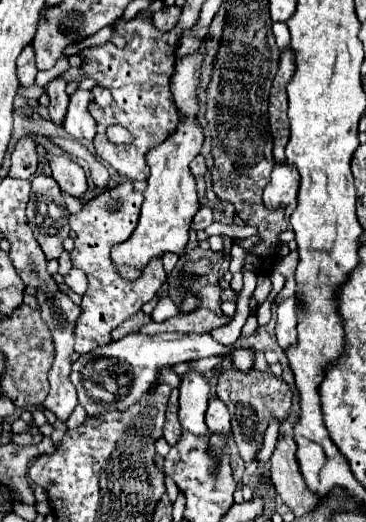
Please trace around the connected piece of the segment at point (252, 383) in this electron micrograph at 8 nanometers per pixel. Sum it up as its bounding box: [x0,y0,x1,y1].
[218,369,292,463]

